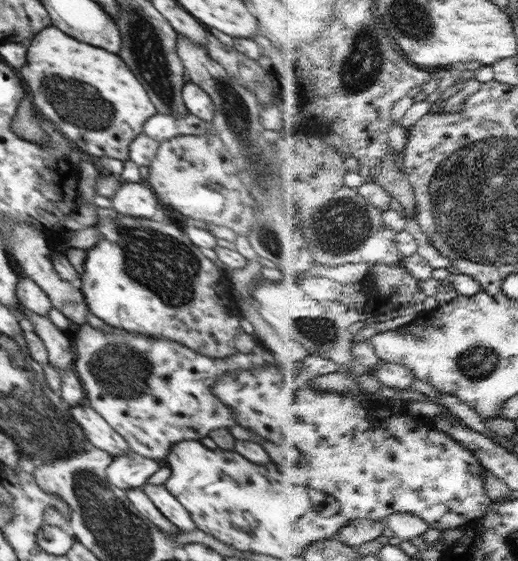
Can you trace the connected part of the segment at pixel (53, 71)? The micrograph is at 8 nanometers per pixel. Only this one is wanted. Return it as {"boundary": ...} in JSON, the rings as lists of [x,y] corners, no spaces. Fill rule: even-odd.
{"boundary":[[[51,25],[43,31],[38,31],[33,37],[33,41],[27,47],[26,64],[19,68],[19,75],[35,110],[51,122],[52,126],[76,148],[95,159],[113,157],[125,162],[130,159],[131,142],[142,133],[146,121],[156,114],[156,107],[147,90],[127,66],[121,57],[87,43],[79,43]]]}

